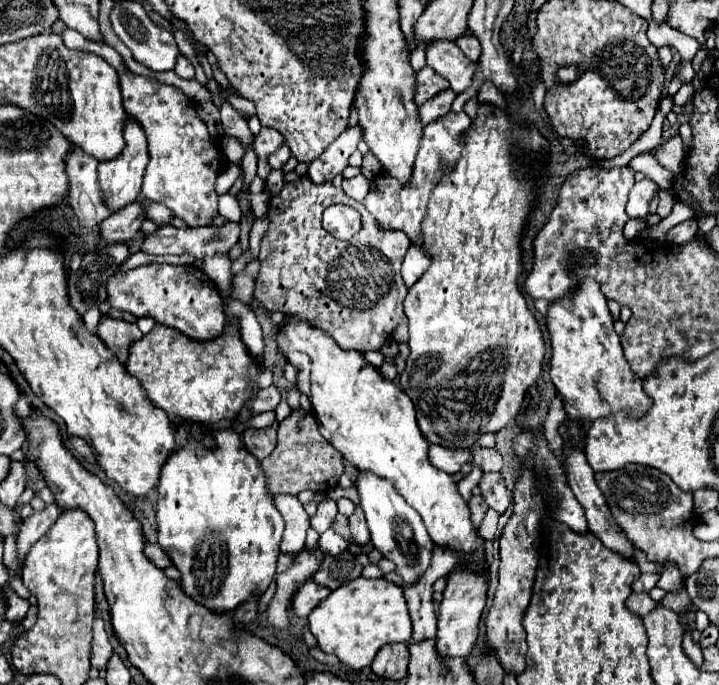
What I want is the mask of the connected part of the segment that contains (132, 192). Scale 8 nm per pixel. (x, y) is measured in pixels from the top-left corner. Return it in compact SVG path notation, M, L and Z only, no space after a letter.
M128 116L126 124L124 124L124 142L126 142L126 146L122 148L122 152L116 158L102 160L98 164L98 178L100 178L102 190L106 192L106 200L108 200L108 204L112 204L114 210L124 208L126 204L132 204L138 198L140 186L142 186L142 176L148 166L146 134L144 134L140 122L136 122L132 116Z

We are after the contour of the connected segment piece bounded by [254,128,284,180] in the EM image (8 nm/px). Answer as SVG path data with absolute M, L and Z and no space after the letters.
M262 128L256 136L254 136L254 150L258 156L258 176L262 176L262 180L268 178L270 174L270 166L268 166L268 156L272 152L276 152L276 148L282 144L282 134L274 128Z

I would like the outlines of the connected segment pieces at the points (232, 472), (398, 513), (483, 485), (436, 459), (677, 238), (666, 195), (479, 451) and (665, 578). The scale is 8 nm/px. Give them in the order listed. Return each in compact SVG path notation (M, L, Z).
M214 430L212 434L216 438L216 450L206 450L190 442L176 450L162 466L156 520L158 544L180 570L182 590L210 612L224 614L236 610L250 598L260 598L274 580L284 520L274 508L270 492L266 492L264 472L258 468L258 460L242 448L240 436L234 430Z
M362 472L358 476L356 488L360 494L360 506L368 520L374 548L380 550L384 558L396 564L396 572L402 576L404 588L414 586L420 580L420 576L430 568L434 552L434 542L430 540L420 514L410 504L406 504L406 500L394 490L394 484L390 484L390 480L382 480L374 474Z
M484 474L478 488L490 508L494 508L500 514L506 512L506 508L510 506L510 492L504 486L502 474Z
M438 444L430 446L430 462L448 474L460 472L460 466L464 466L470 460L472 460L472 450L450 450Z
M688 220L684 224L678 224L674 226L670 232L668 232L668 242L670 244L684 244L684 242L690 242L698 232L698 226L696 226L696 220Z
M660 190L660 192L658 192L658 214L660 214L662 218L668 216L670 210L672 210L672 206L674 206L674 202L676 202L674 190Z
M480 445L472 447L474 464L478 464L484 472L500 472L502 468L502 456L496 449L483 448Z
M666 564L666 570L660 574L658 586L660 586L662 590L666 590L666 592L674 592L674 590L680 590L682 584L684 584L684 578L682 578L682 574L678 572L678 568Z

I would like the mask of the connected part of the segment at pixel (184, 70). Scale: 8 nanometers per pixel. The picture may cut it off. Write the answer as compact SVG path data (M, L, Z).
M178 54L174 72L176 72L180 78L194 78L194 66L192 66L192 62L190 62L184 54Z

